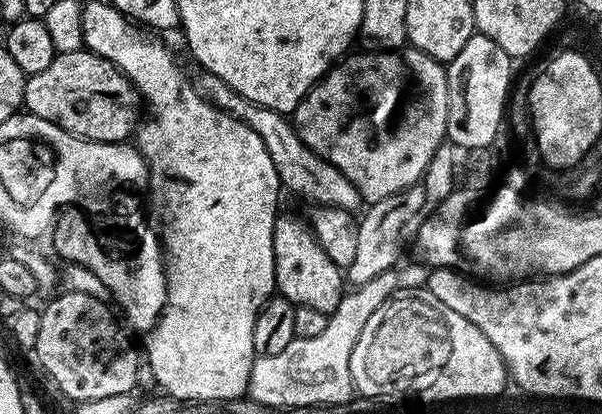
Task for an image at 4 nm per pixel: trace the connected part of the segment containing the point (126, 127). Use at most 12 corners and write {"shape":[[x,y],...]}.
{"shape":[[82,47],[28,74],[23,105],[79,139],[128,142],[143,98]]}

